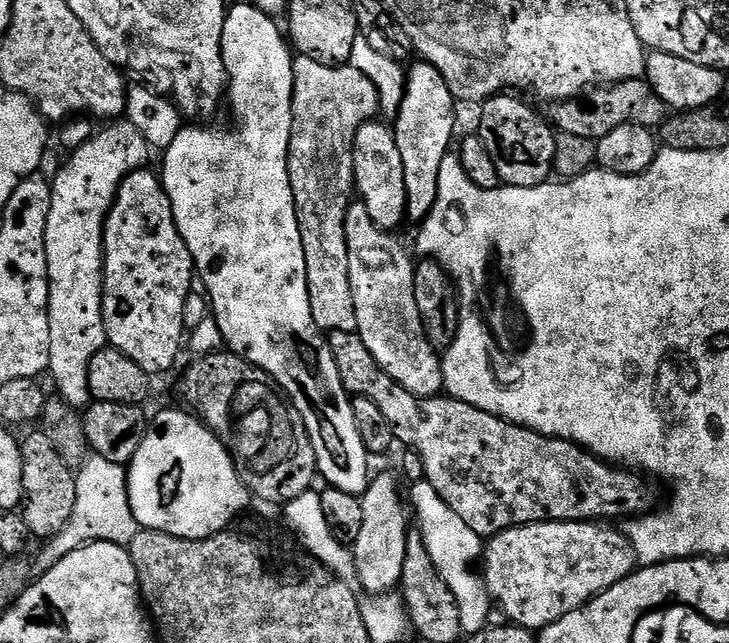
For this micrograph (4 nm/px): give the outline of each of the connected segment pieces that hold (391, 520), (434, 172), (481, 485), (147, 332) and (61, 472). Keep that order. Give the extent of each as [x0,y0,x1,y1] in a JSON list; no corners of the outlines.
[[354,475,410,594],[392,60,456,223],[327,332,649,538],[102,171,190,374],[22,430,76,538]]

